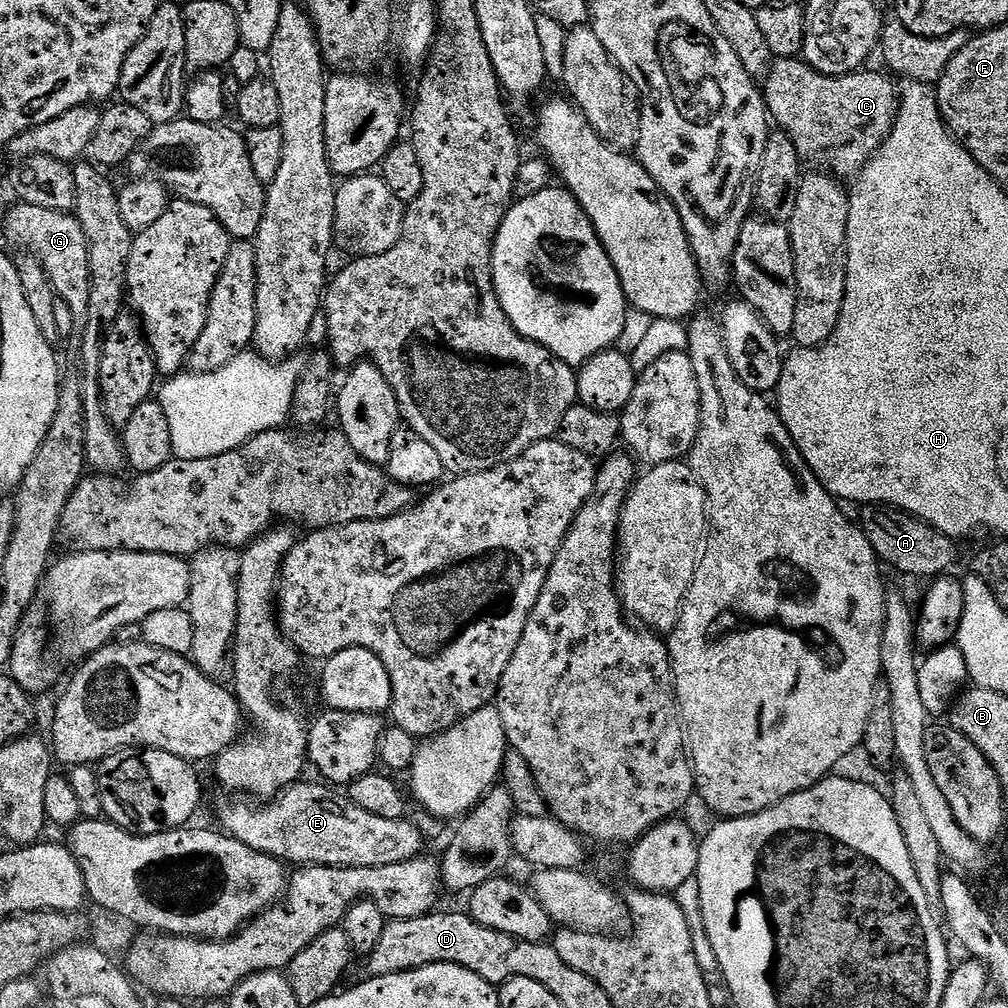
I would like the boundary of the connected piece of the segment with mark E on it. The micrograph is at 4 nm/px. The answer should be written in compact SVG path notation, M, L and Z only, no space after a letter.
M297 782L267 803L228 798L220 808L220 824L227 835L275 860L292 866L321 864L331 868L377 868L410 862L425 851L424 836L408 818L382 818L364 810L347 795L339 796L327 783Z

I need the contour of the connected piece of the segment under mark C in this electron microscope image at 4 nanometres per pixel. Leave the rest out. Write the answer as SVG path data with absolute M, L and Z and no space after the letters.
M800 58L773 59L762 80L764 104L775 127L784 132L794 144L801 161L808 163L809 160L816 164L812 166L823 166L840 178L855 177L884 145L896 121L898 88L895 83L892 85L894 80L891 75L883 76L880 72L868 71L851 72L848 76L827 76L814 70Z

